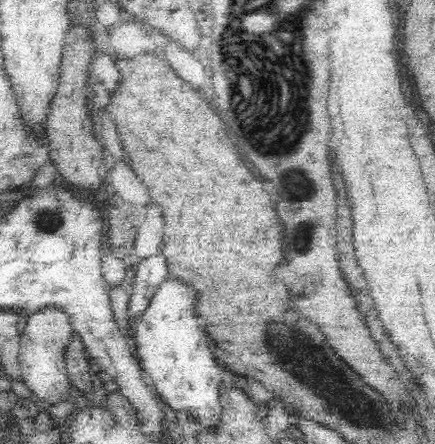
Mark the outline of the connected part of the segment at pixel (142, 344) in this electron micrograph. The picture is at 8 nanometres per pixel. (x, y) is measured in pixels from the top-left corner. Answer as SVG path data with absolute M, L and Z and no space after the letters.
M161 245L156 255L140 258L133 272L128 314L132 320L141 313L142 319L135 324L130 321L130 337L140 356L140 367L150 375L162 401L175 411L188 413L200 425L212 425L221 416L218 388L222 384L220 369L204 337L206 333L198 327L198 291L180 278L166 277L169 272L162 249Z

